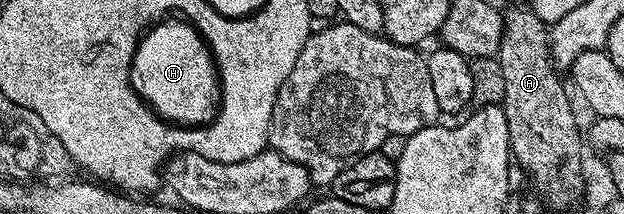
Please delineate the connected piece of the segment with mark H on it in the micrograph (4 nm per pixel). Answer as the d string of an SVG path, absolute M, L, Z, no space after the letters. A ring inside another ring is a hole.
M177 17L166 18L142 34L129 70L129 83L139 98L145 100L162 119L178 125L186 127L208 125L217 118L221 106L221 81L217 64L213 61L213 53L208 43L201 38L201 32L192 23Z

